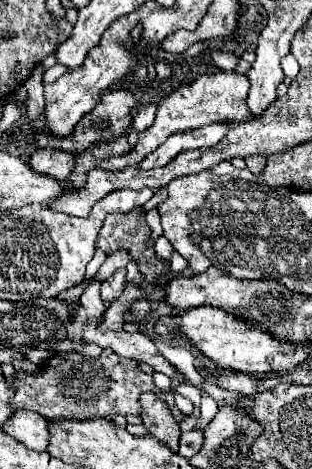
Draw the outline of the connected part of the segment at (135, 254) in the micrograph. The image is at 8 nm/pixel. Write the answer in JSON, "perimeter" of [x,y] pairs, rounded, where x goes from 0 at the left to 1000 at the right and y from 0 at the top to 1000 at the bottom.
{"perimeter":[[[426,446],[413,454],[356,454],[356,458],[343,458],[337,471],[330,471],[330,488],[317,493],[317,510],[311,510],[304,527],[337,535],[343,544],[369,539],[369,535],[407,535],[413,552],[446,565],[446,578],[452,578],[458,595],[471,603],[484,603],[484,608],[503,608],[510,586],[522,578],[542,578],[542,557],[510,552],[497,544],[490,510],[484,510],[484,488],[478,488],[478,480],[465,471],[465,450],[458,446]]]}

